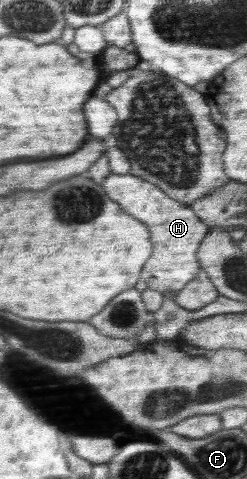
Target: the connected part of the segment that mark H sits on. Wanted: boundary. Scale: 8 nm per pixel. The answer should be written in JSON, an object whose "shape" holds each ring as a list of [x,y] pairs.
{"shape":[[[111,173],[100,185],[111,200],[121,204],[127,214],[143,222],[149,229],[153,251],[139,274],[139,278],[147,284],[148,290],[160,293],[179,292],[187,287],[191,280],[201,275],[202,269],[196,253],[209,227],[195,214],[191,206],[173,200],[154,184],[131,173]]]}

